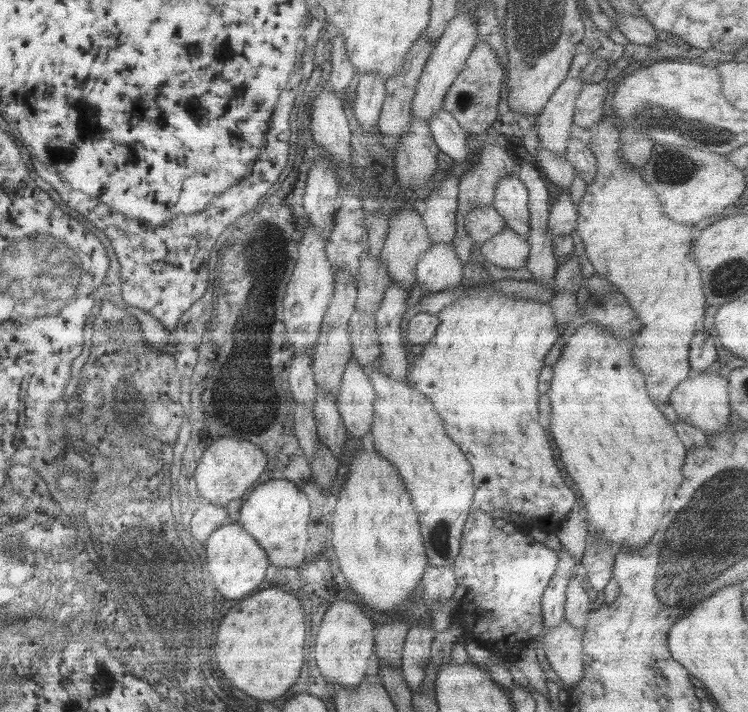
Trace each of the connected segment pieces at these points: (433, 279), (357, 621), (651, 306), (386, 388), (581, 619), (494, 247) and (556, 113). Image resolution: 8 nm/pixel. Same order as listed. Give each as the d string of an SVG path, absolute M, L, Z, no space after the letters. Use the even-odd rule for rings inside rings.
M431 244L417 259L416 284L422 293L452 290L464 277L462 268L463 264L455 257L451 244Z
M337 599L332 602L315 633L313 660L319 674L329 683L341 687L355 687L365 677L367 659L373 652L373 622L363 613L359 602Z
M600 120L587 127L591 134L588 149L593 154L597 166L593 181L586 185L585 193L577 204L575 231L583 243L585 256L594 268L595 274L605 277L613 288L625 297L627 305L633 309L635 317L643 328L633 340L632 362L643 374L647 392L655 404L668 403L671 388L679 384L690 374L687 348L696 332L697 321L703 320L704 292L701 288L700 270L691 258L691 228L685 224L673 224L661 213L657 196L645 181L641 180L639 169L627 167L619 157L619 127L617 124Z
M378 357L369 367L364 368L375 397L370 428L373 448L383 459L387 458L391 460L391 464L395 464L399 476L403 478L407 492L411 494L411 502L417 513L419 534L428 564L431 566L452 565L459 553L461 531L471 509L470 504L474 493L470 464L465 460L465 456L457 445L453 444L445 433L441 419L437 416L437 411L434 410L431 402L421 393L409 387L406 381L395 381L382 372L376 372L374 369L378 368L379 362Z
M581 574L572 576L564 592L564 620L572 628L582 630L591 608L593 605L589 603L587 591L583 587L583 576Z
M504 224L501 231L479 245L479 252L493 266L517 270L527 262L529 244L525 238Z
M569 68L565 79L555 88L537 115L538 144L553 155L565 156L567 137L570 136L574 102L582 82L579 71Z

